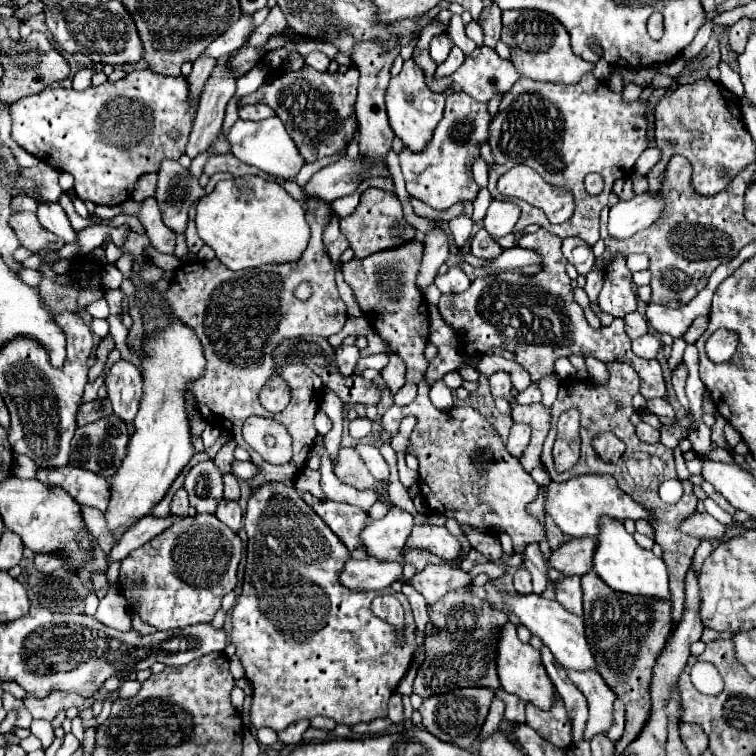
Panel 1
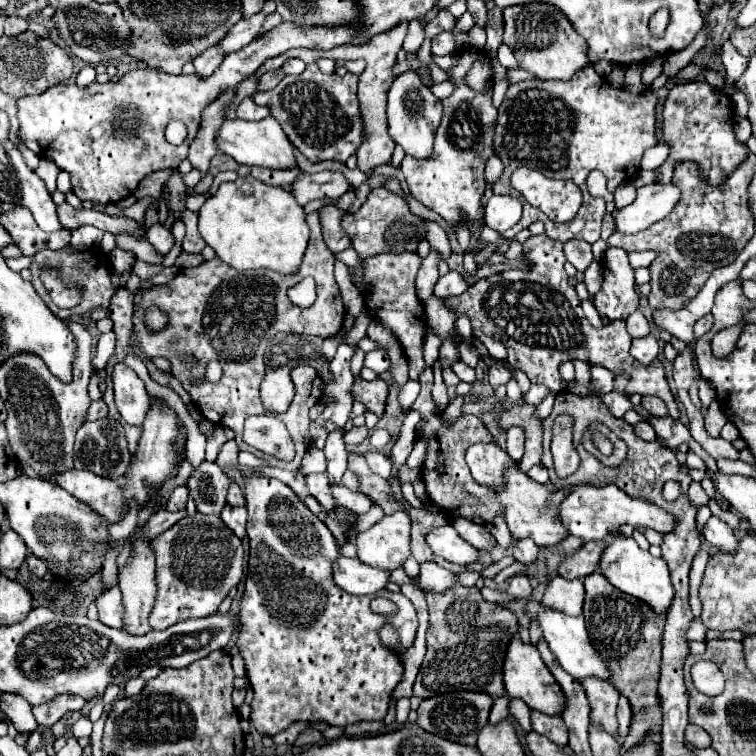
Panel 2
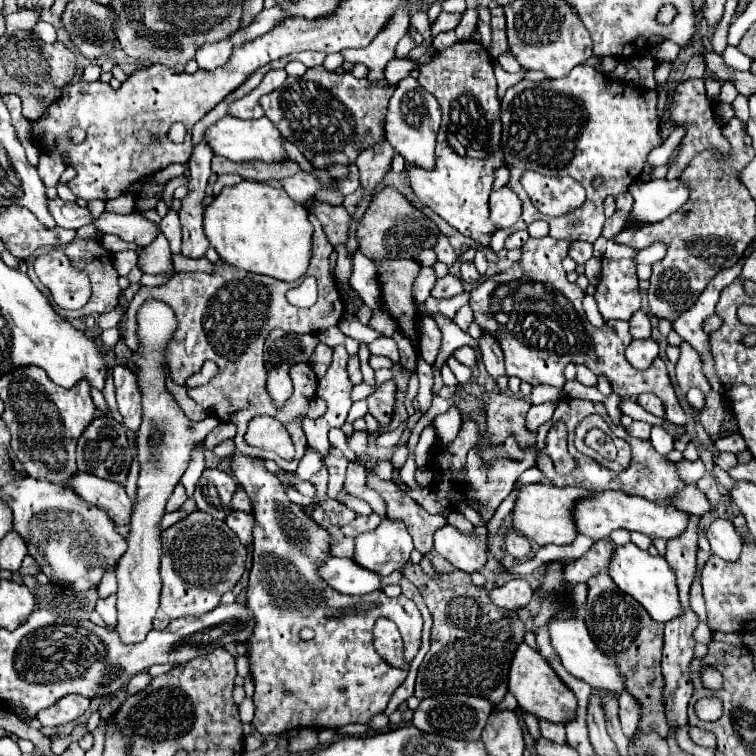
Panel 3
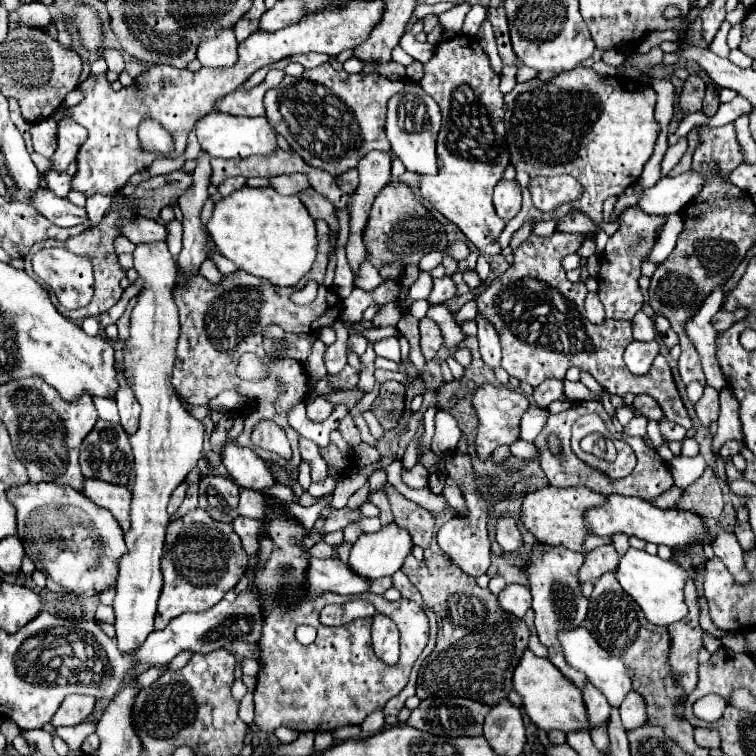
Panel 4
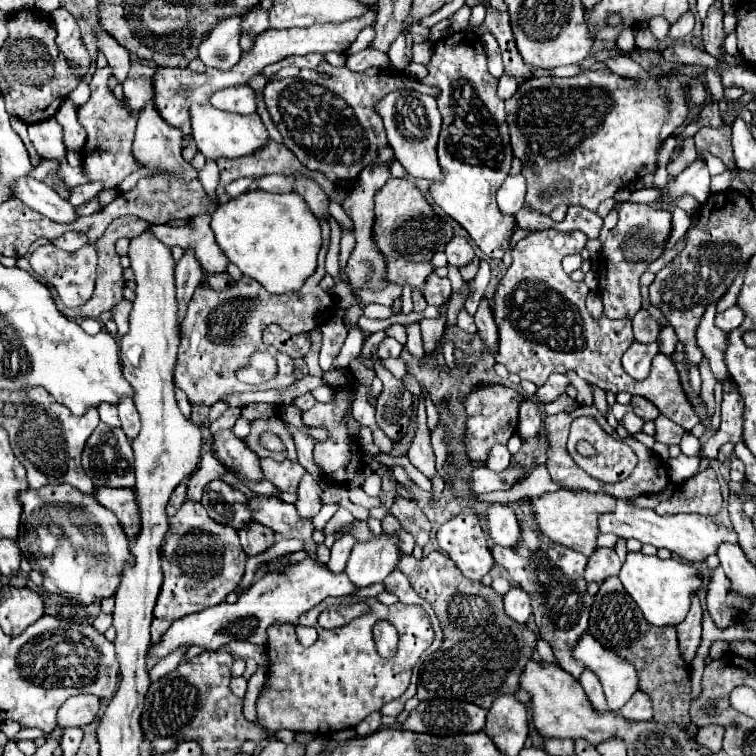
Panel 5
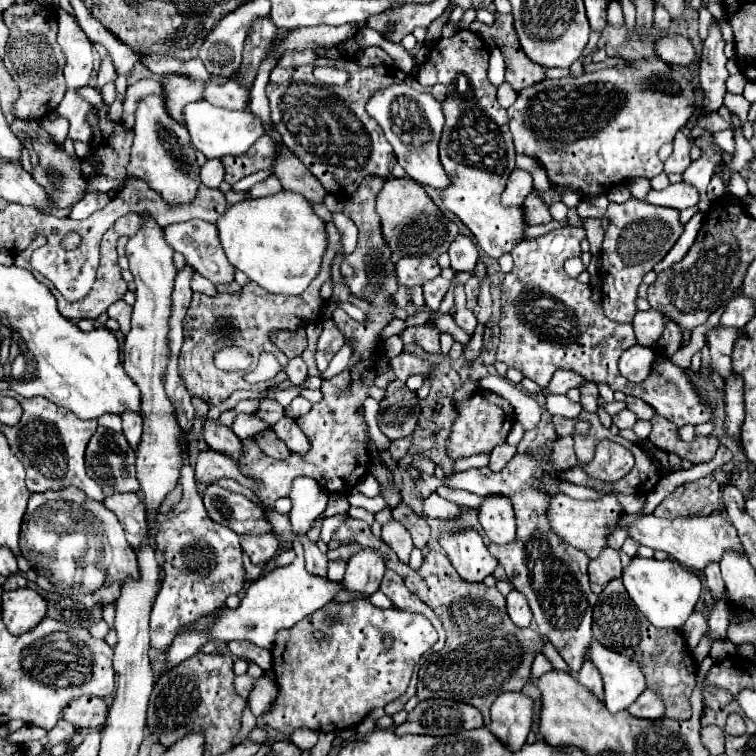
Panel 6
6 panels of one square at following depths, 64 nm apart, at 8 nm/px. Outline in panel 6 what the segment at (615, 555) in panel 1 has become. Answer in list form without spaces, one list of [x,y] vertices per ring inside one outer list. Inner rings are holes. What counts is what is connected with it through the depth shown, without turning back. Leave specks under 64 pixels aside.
[[[634,556],[632,562],[622,572],[624,588],[628,590],[634,604],[656,628],[680,628],[686,618],[692,614],[698,598],[702,580],[688,568],[682,568],[676,560],[656,560]]]

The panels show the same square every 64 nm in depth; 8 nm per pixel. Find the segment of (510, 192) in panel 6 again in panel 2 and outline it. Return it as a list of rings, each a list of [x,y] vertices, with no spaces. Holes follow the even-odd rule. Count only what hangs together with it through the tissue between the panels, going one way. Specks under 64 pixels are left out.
[[[492,196],[484,208],[484,222],[492,230],[504,234],[522,216],[522,202],[512,196]]]

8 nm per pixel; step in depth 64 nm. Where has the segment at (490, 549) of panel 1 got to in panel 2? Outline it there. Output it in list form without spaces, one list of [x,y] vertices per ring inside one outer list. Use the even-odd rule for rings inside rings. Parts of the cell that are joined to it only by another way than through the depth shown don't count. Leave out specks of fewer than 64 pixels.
[[[452,518],[452,526],[454,526],[456,532],[458,532],[468,544],[472,544],[476,550],[482,550],[482,552],[488,552],[488,554],[494,550],[496,540],[494,540],[494,536],[488,532],[486,526],[474,524],[472,520],[466,520],[466,518]]]

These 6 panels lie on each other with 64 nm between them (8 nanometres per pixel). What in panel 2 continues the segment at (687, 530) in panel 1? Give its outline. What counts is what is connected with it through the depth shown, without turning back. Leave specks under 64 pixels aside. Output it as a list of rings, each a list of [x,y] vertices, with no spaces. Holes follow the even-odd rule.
[[[710,516],[710,520],[702,528],[702,534],[712,546],[716,546],[722,552],[734,552],[738,548],[738,540],[734,536],[734,530],[716,516]]]

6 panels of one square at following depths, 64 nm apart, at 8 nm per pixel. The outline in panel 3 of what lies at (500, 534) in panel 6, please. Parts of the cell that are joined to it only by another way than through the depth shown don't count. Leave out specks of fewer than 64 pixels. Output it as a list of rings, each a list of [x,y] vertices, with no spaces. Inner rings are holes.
[[[508,530],[506,532],[506,538],[504,538],[504,546],[506,546],[506,552],[512,554],[514,558],[526,558],[532,554],[532,544],[528,538],[516,534],[514,530]]]

